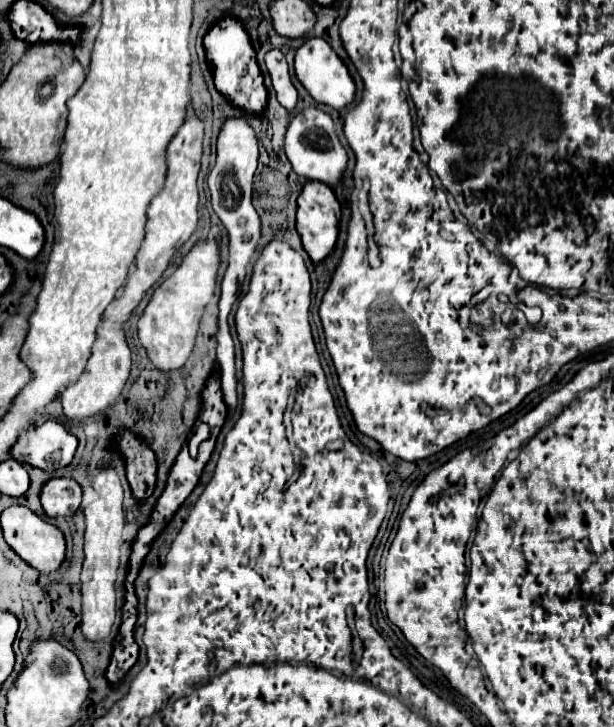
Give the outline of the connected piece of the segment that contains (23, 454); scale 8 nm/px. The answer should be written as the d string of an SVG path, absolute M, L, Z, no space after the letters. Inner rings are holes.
M49 419L35 429L19 433L9 455L43 471L57 471L71 463L75 449L77 437L59 421Z

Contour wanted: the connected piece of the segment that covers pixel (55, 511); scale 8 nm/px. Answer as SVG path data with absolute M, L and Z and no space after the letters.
M51 477L43 483L41 505L49 517L71 517L81 505L81 487L69 477Z

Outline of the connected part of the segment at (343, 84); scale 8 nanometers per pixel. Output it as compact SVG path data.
M309 37L297 49L297 53L295 53L295 75L317 103L325 103L333 109L347 107L355 97L355 83L353 83L345 63L337 57L337 53L331 49L331 45L325 39Z

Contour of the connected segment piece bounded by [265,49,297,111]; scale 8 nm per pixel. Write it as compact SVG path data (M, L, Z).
M271 49L265 55L265 65L267 65L267 71L271 75L273 89L277 93L277 101L287 111L293 111L295 105L297 105L297 89L291 83L291 75L289 75L289 69L287 69L285 55L279 49Z

